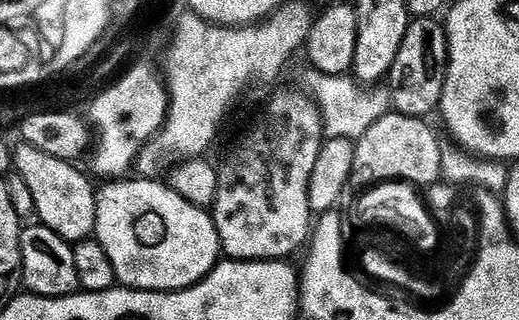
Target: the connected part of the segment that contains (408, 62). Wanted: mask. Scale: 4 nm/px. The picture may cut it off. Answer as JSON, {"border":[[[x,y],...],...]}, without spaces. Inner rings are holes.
{"border":[[[416,17],[406,29],[406,37],[402,37],[402,49],[398,49],[398,57],[386,80],[390,92],[390,103],[395,114],[427,120],[428,114],[435,112],[442,101],[442,89],[448,72],[448,34],[444,32],[444,24],[436,17]]]}

